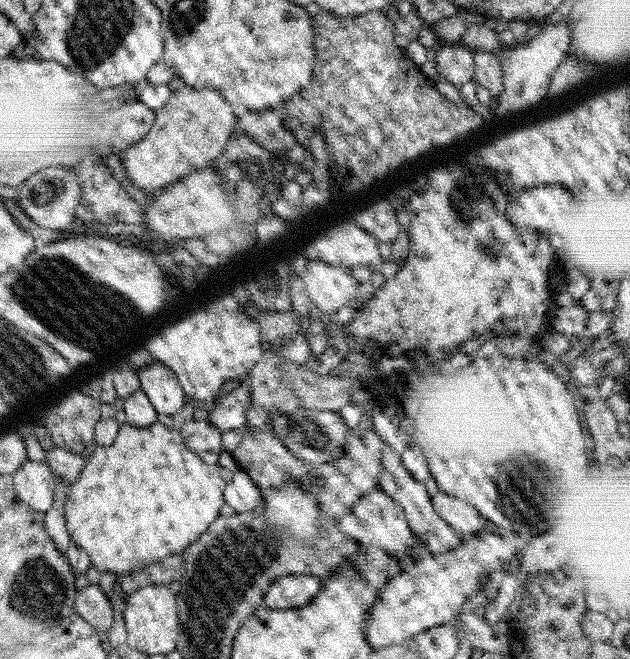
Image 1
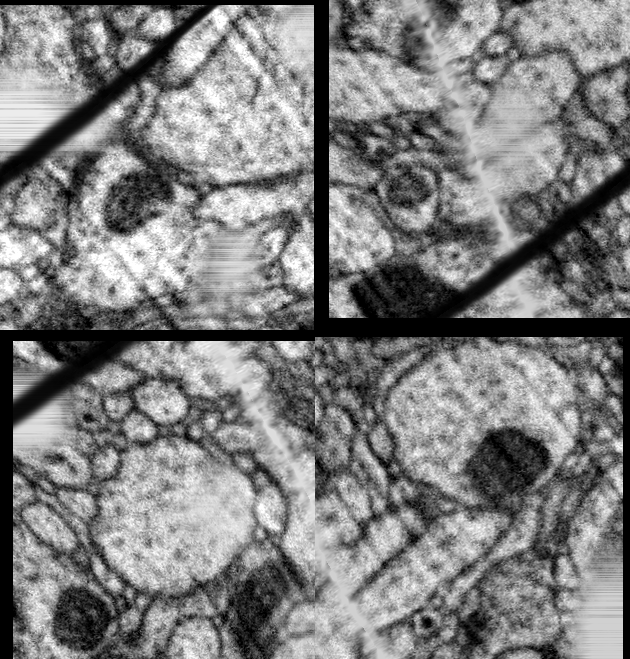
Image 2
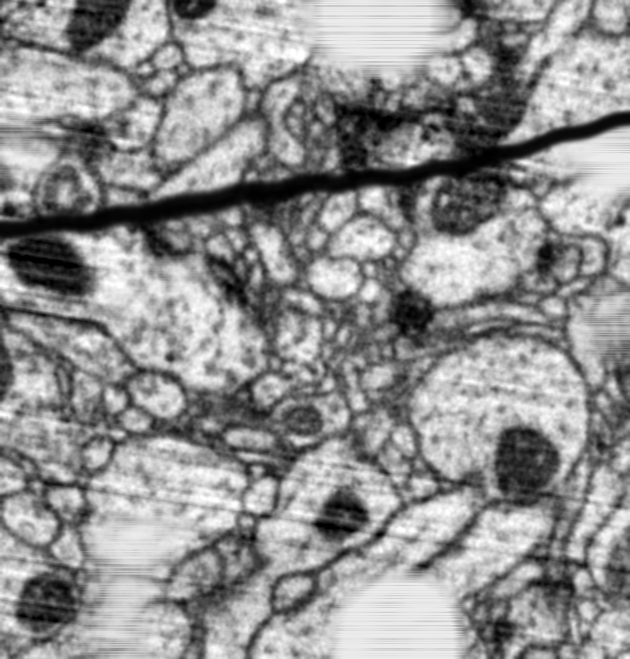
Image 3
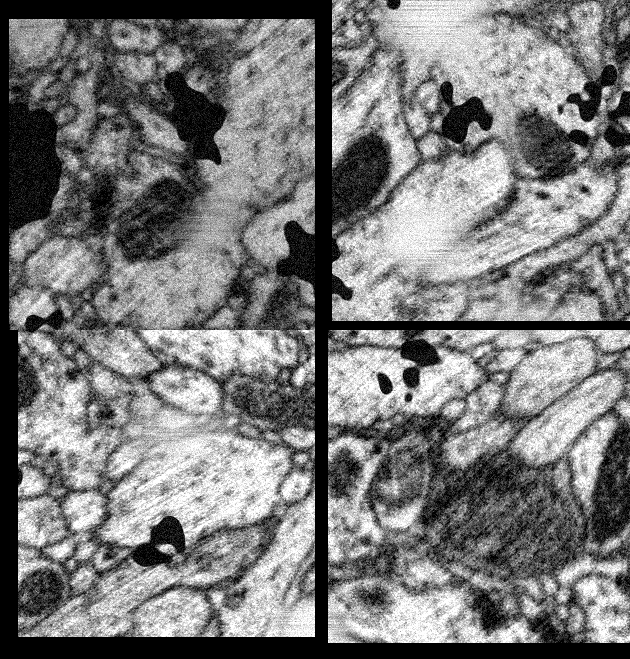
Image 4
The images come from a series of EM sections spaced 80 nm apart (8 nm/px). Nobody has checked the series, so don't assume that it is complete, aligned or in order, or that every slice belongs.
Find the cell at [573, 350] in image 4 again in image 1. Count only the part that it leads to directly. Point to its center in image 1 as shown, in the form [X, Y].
[188, 132]

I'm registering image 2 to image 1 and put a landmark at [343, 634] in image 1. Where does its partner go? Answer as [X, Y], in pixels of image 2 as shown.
[330, 654]

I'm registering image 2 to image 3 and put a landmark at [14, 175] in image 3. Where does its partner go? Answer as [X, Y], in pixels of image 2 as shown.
[356, 167]

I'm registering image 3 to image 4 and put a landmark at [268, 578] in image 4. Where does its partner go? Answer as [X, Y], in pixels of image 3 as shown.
[241, 596]

